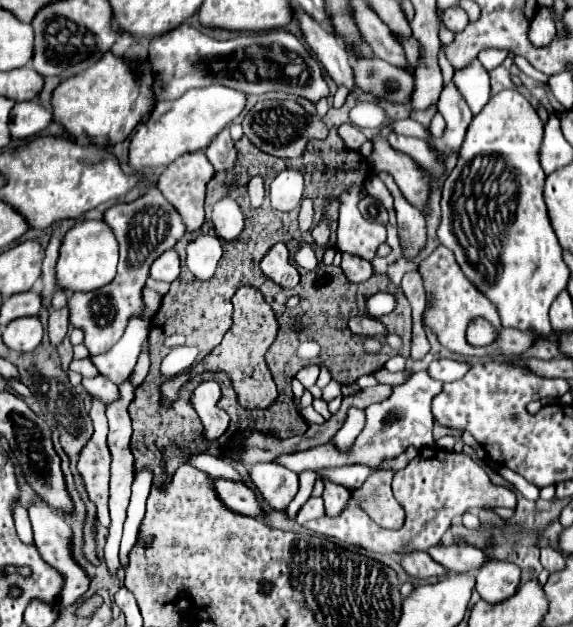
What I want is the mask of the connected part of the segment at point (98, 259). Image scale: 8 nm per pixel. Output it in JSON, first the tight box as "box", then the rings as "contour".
{"box":[56,221,118,293],"contour":[[[82,221],[62,239],[60,259],[56,263],[56,287],[66,293],[94,291],[110,283],[118,265],[118,241],[104,221]]]}

